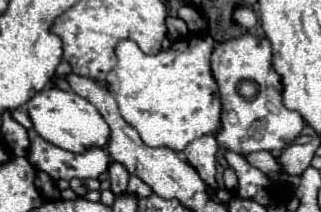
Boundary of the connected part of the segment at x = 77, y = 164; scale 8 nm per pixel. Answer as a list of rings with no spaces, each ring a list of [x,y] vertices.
[[[32,128],[28,130],[28,138],[30,148],[26,158],[38,172],[46,172],[52,180],[98,178],[110,166],[110,156],[104,148],[88,148],[86,152],[74,154],[46,142]]]

